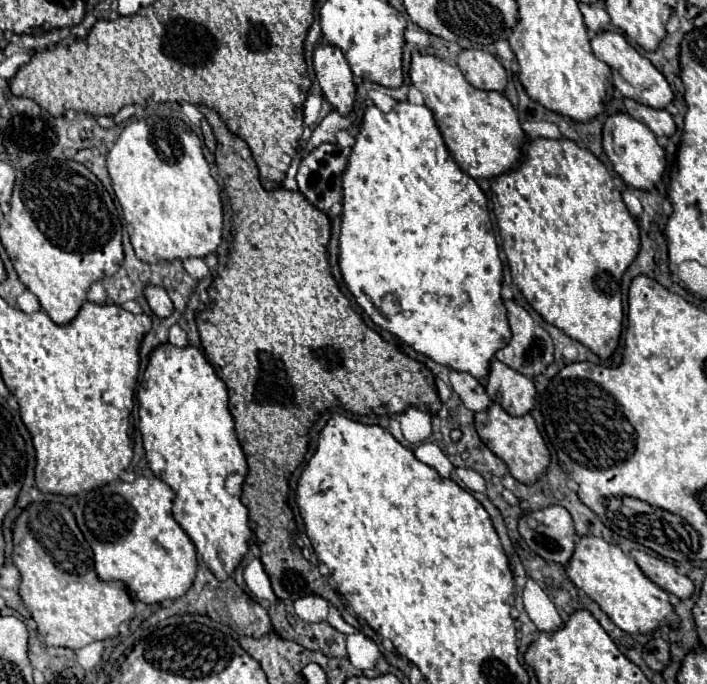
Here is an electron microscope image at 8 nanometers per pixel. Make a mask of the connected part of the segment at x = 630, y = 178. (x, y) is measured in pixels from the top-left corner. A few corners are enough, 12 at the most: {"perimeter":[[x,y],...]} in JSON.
{"perimeter":[[606,119],[602,137],[614,171],[648,191],[662,179],[666,153],[644,123]]}

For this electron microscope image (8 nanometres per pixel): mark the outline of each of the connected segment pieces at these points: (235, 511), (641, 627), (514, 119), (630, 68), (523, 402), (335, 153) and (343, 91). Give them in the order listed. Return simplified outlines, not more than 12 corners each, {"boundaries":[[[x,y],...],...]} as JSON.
{"boundaries":[[[160,345],[138,387],[152,473],[218,581],[252,537],[228,389]],[[580,537],[566,571],[626,633],[680,617],[668,591],[602,537]],[[412,55],[410,79],[464,173],[520,165],[528,135],[504,93]],[[604,31],[592,51],[610,65],[614,87],[666,109],[664,75],[620,33]],[[496,359],[486,391],[514,417],[536,403],[534,381]],[[318,145],[300,159],[298,191],[324,213],[342,203],[350,147]],[[314,51],[314,71],[332,107],[350,115],[356,85],[344,53]]]}

